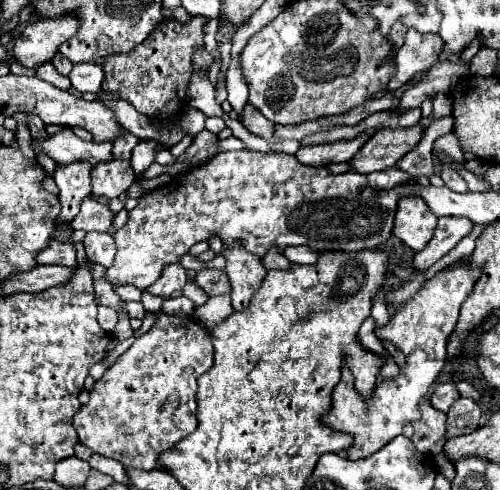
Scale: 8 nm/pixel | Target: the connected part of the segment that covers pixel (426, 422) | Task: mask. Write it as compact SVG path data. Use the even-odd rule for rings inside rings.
M423 401L419 411L421 411L421 419L411 423L415 429L415 435L411 437L411 441L417 447L417 451L437 455L443 451L443 445L445 445L447 415L435 409L429 401Z

